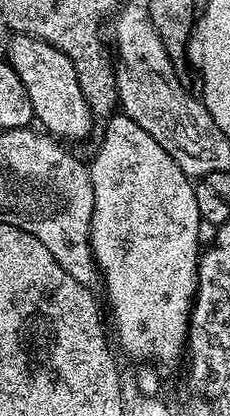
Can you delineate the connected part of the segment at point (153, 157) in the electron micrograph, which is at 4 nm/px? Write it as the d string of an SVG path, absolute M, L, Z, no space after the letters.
M114 113L104 126L105 135L97 146L97 155L88 163L95 192L91 248L99 275L105 281L113 326L122 348L131 357L154 358L157 362L177 362L180 358L182 361L187 350L189 314L193 310L193 297L197 295L197 245L203 231L199 204L195 204L194 183L167 156L167 151L126 114Z

